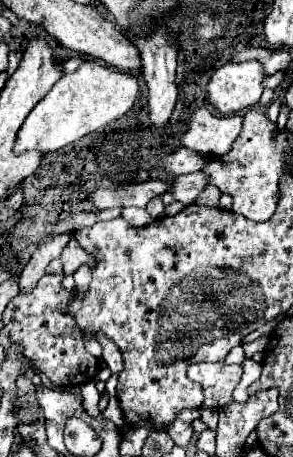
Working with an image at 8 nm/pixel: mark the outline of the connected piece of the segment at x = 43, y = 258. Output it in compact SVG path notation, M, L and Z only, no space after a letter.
M69 231L59 235L59 237L53 237L49 243L45 243L43 247L39 247L29 263L25 265L25 269L21 271L19 275L19 295L25 295L25 291L33 291L33 287L37 285L37 281L41 279L41 275L45 273L45 267L59 257L61 249L67 245L69 241Z

